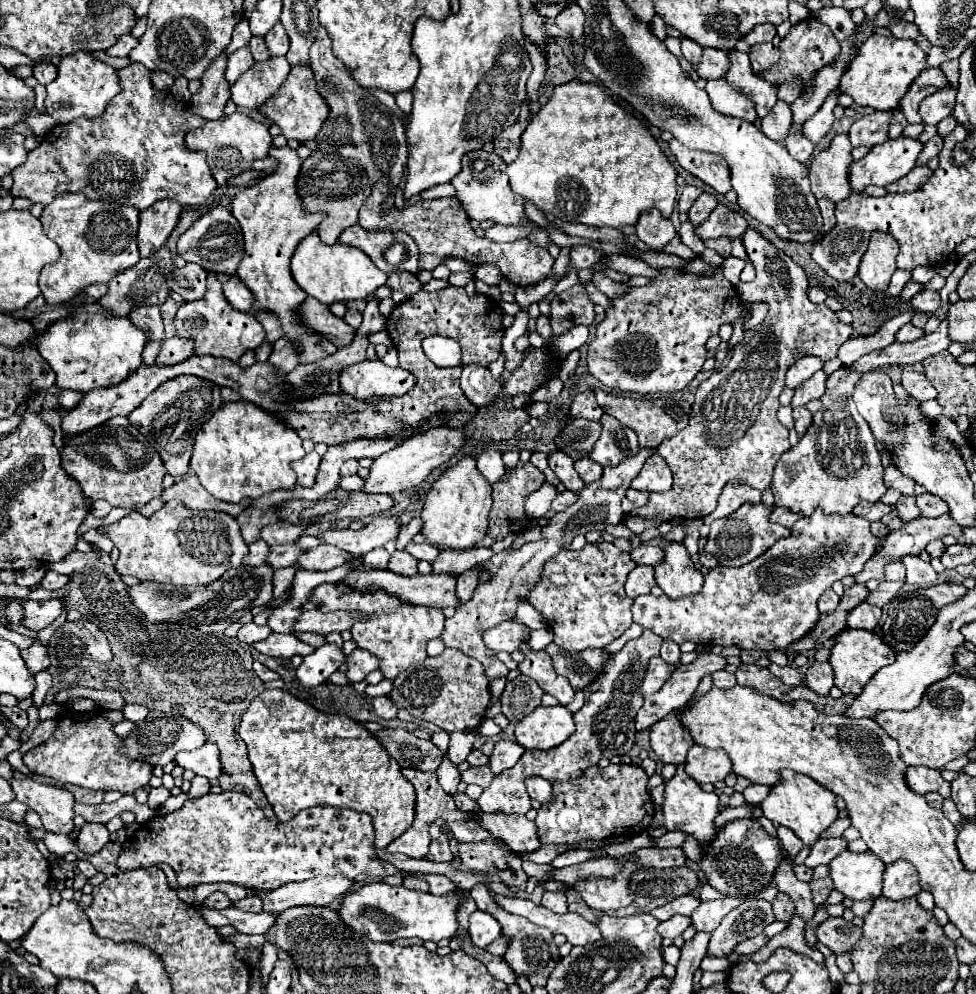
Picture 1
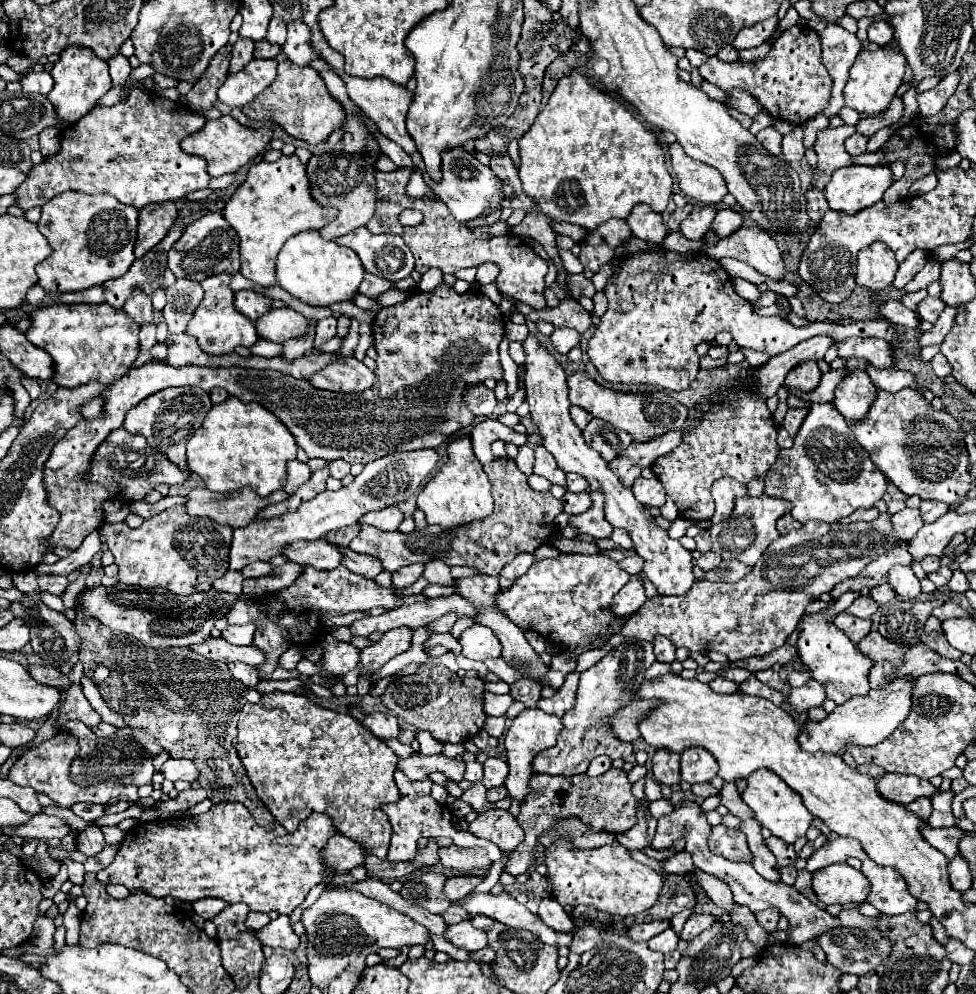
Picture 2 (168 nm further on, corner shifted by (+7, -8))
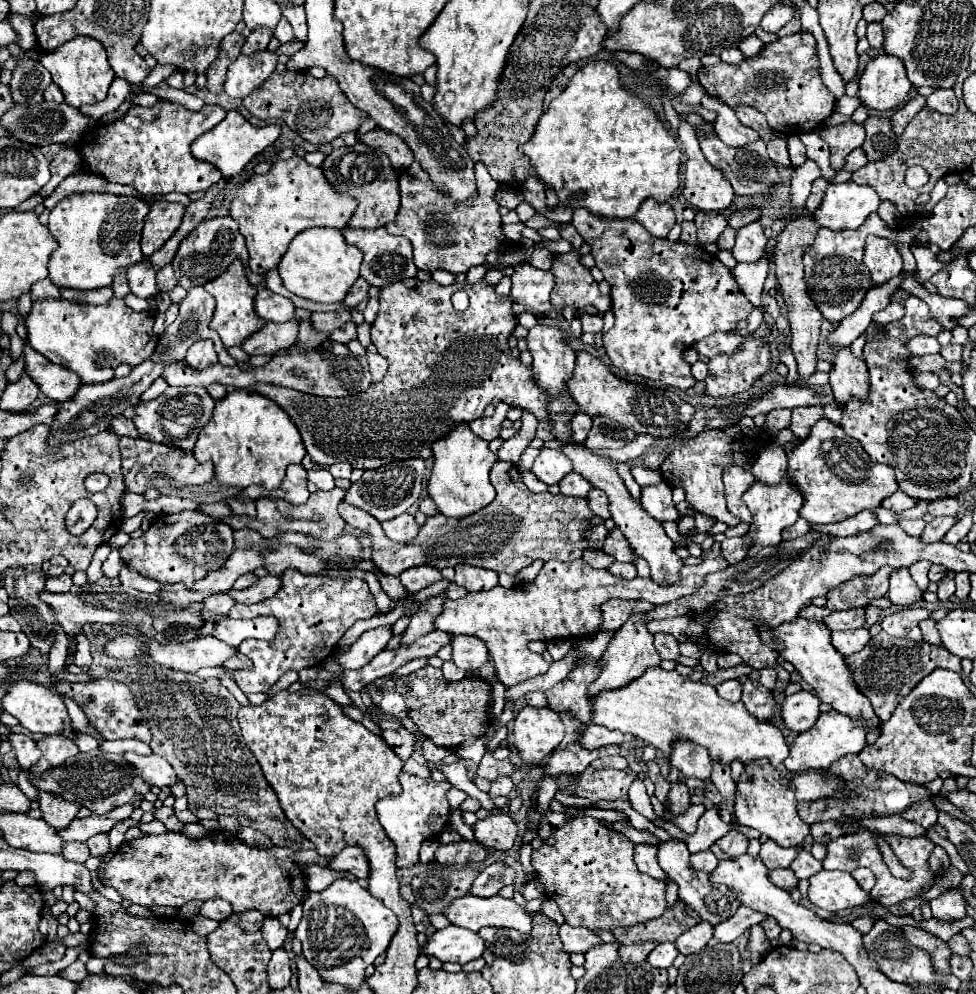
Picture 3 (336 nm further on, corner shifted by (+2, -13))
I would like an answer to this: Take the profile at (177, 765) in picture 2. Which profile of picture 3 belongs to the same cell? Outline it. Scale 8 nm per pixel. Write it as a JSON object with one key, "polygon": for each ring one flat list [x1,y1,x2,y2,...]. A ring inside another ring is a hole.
{"polygon":[[123,752,123,760,127,760,127,764,131,764,135,772,139,772,139,776,143,776,143,780,147,780,147,784,151,786,163,788,179,780,175,770,167,760,163,760,163,756,157,754,141,756,135,752]]}

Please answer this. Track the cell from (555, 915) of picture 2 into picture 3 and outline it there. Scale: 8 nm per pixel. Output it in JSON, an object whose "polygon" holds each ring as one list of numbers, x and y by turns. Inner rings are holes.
{"polygon":[[563,924,559,928,559,936,567,952,579,952,579,954,585,954,589,948,595,948,603,942,595,932,587,928,573,928,569,924]]}

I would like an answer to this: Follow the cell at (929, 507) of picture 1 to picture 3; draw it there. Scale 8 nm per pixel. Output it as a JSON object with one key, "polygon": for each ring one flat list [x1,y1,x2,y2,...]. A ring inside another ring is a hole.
{"polygon":[[947,496,941,500,933,500,929,504,929,514,931,516,957,516,959,514,959,498]]}

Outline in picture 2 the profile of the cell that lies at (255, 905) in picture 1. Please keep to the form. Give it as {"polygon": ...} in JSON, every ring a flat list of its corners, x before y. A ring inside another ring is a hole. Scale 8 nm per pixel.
{"polygon":[[250,911,250,915,246,917,246,927,250,927,250,929,260,929,266,923,270,923,270,917,268,915,262,915,258,911]]}

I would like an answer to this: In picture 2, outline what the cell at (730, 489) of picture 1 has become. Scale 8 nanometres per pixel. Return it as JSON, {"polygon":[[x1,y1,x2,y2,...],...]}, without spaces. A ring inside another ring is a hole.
{"polygon":[[724,477,724,479,718,479,714,481,714,487,712,487,712,497,716,501,716,511,714,511,714,517,710,519,710,523,722,523,730,517,732,509,734,509,734,501,736,497,746,497,748,491,742,483,730,479,730,477]]}

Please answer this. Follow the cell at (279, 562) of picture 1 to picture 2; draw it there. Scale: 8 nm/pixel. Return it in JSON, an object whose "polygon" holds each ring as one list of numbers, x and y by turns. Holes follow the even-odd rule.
{"polygon":[[250,563,242,569,244,577,264,577,264,575,270,575,270,571,274,571,274,565,272,563]]}

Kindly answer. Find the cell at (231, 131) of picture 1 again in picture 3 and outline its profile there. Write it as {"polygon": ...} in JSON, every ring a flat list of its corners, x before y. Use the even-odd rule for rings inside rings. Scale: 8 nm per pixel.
{"polygon":[[229,110,221,124,217,124,213,130,209,130,207,134,199,136,193,142,191,152,193,152,195,158,211,162,213,166,217,166,223,176,237,176,259,152,263,152,267,146,271,146,279,136,281,136,279,126,275,126,275,124,253,126,245,120,245,116,241,112]]}

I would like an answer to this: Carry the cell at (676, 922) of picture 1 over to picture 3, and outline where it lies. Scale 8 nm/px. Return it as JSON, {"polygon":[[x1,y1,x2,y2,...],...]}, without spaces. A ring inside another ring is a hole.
{"polygon":[[663,942,663,944,657,944,655,950,647,956,647,962,655,968,669,968,677,956,679,956,679,950,675,948,675,944]]}

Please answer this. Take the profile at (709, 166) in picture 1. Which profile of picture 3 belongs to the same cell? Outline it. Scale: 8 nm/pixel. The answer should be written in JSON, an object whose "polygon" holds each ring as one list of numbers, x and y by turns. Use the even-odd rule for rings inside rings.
{"polygon":[[679,118,679,140,685,146,687,170,685,170,685,200,705,212,721,212,731,206,735,194,725,176,713,168,699,148,699,140,691,124]]}

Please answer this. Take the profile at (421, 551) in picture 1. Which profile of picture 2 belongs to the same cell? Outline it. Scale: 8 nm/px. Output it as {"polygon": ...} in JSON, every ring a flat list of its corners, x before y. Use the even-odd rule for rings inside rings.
{"polygon":[[434,559,430,563,424,565,424,573,422,573,430,583,440,583,440,585,450,585,452,575,450,575,450,567,444,565,442,561]]}

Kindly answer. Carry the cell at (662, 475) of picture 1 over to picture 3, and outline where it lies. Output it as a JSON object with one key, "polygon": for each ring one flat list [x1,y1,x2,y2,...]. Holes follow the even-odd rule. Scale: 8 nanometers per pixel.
{"polygon":[[665,482,655,486,645,486,641,490,641,504,643,508,647,508,647,514,655,516,655,520,659,522,679,520,679,512,671,500,671,486]]}

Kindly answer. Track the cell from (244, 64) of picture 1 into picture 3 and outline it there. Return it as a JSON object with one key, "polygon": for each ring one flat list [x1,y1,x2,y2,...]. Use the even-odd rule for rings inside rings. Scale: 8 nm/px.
{"polygon":[[257,28,257,32,251,32,243,44,243,54,255,54,259,50,265,50,269,40,273,38,273,32,267,32,267,28]]}

